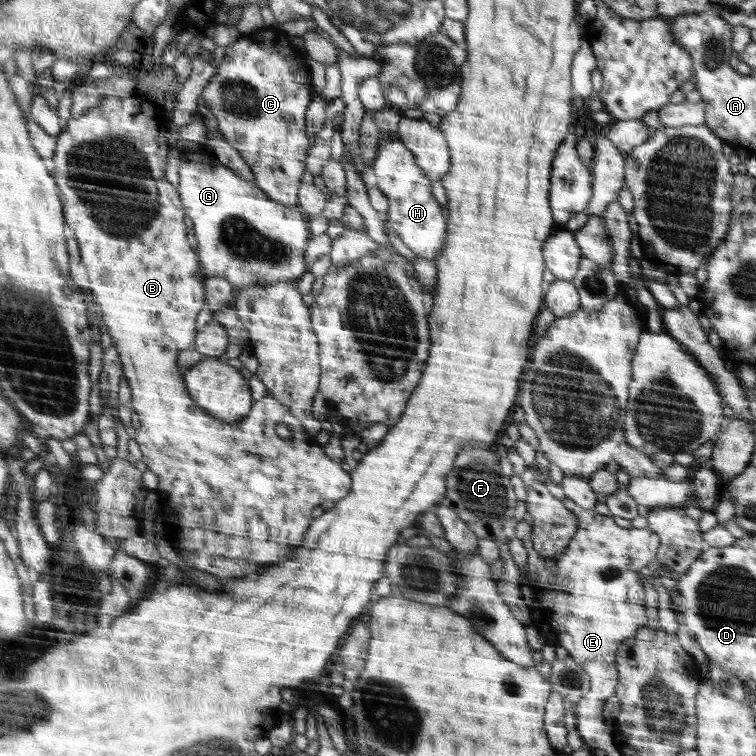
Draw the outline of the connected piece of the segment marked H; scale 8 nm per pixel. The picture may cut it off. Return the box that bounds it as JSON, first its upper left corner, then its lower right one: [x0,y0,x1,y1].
[371,140,447,261]

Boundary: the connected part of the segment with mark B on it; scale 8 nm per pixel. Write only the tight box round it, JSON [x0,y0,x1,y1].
[53,96,352,579]

